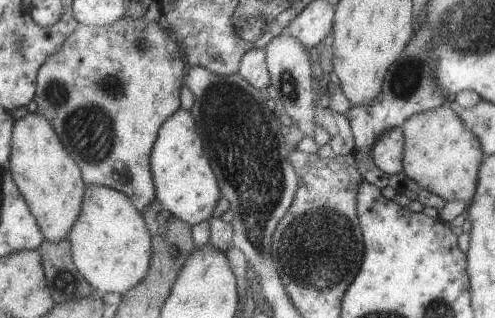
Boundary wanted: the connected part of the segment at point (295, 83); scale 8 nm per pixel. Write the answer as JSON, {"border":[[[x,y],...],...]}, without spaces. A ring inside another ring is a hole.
{"border":[[[285,32],[270,40],[264,49],[270,72],[270,85],[277,90],[278,100],[281,100],[286,113],[293,122],[297,122],[297,126],[305,136],[313,137],[317,127],[314,121],[314,108],[316,106],[313,104],[313,78],[316,76],[316,72],[311,68],[312,58],[307,47],[293,35]]]}

